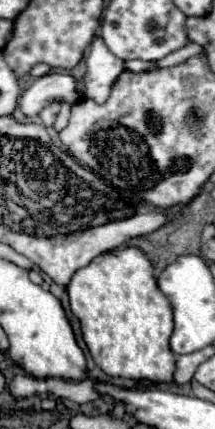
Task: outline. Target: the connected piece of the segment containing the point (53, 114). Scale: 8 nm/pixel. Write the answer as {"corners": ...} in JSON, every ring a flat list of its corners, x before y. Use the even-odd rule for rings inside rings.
{"corners":[[53,102,53,104,49,104,49,106,45,106,43,110,41,110,41,114,39,114,39,118,43,120,43,124,45,126,53,126,53,122,55,122,55,118,57,118,57,112,59,112,59,102]]}

